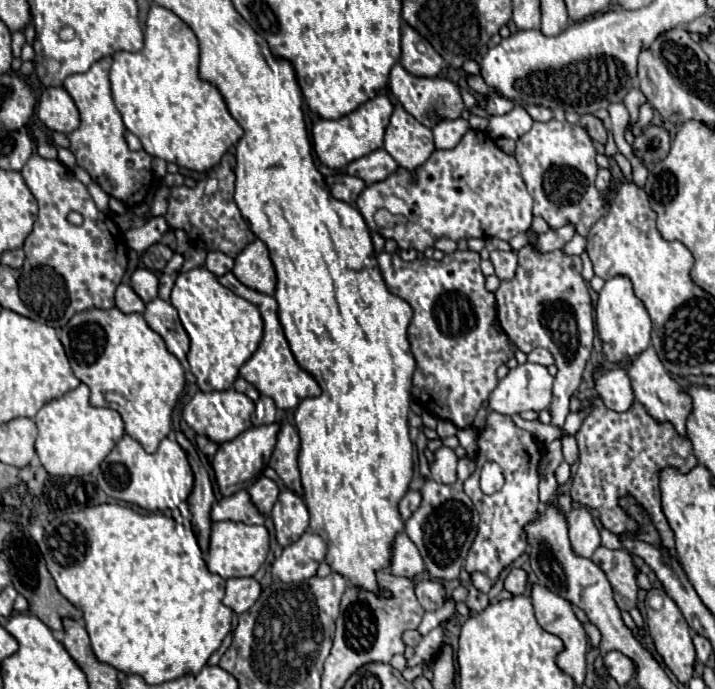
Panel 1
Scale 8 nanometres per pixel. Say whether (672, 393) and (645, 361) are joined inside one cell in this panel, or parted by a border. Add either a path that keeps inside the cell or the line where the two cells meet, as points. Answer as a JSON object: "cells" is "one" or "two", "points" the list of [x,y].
{"cells":"one","points":[[656,378]]}

